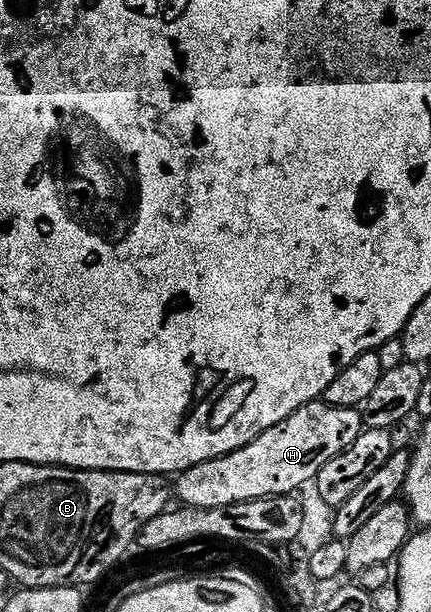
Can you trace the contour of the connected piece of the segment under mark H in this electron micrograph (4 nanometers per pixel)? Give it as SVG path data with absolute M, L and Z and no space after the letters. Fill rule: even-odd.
M316 400L302 406L293 416L281 420L281 424L273 424L257 440L245 444L237 452L229 452L217 460L205 460L205 464L197 464L197 468L189 468L185 473L178 475L173 482L173 490L184 507L196 510L197 508L225 508L238 502L248 502L258 498L276 498L282 494L294 495L303 485L314 483L319 477L321 468L333 460L341 452L345 452L357 440L357 436L363 433L363 415L358 409L337 408L330 406L328 402Z

